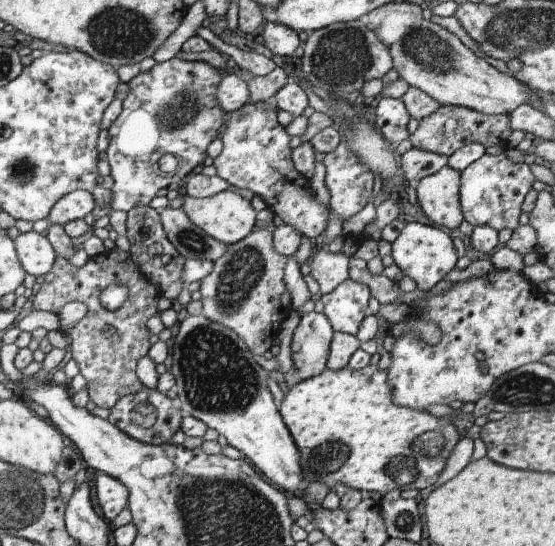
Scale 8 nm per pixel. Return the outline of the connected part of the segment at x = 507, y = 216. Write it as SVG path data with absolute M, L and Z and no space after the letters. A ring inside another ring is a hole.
M485 153L460 173L460 205L464 221L474 227L488 226L498 233L515 230L522 214L521 205L532 189L535 178L529 165L513 163L505 153L499 156Z

